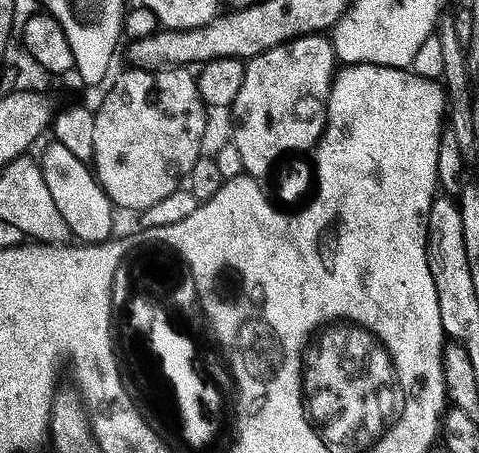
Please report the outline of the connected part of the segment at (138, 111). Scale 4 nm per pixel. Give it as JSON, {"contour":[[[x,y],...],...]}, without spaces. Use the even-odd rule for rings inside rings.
{"contour":[[[130,67],[127,70],[127,73],[119,75],[118,82],[114,85],[114,90],[106,97],[106,102],[99,109],[96,109],[96,139],[94,140],[92,165],[96,170],[99,184],[102,185],[102,189],[107,193],[114,205],[119,210],[131,209],[132,212],[142,215],[145,214],[147,209],[156,207],[158,203],[164,203],[173,193],[179,192],[183,188],[184,182],[189,178],[193,168],[196,167],[199,157],[203,156],[202,140],[206,137],[206,113],[208,113],[208,106],[202,101],[195,74],[189,68],[179,67],[176,69],[151,71]]]}

